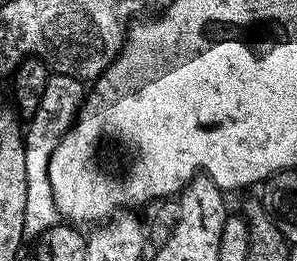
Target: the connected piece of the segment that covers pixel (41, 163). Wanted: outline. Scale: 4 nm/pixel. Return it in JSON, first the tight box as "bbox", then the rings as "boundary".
{"bbox":[22,73,85,241],"boundary":[[[54,73],[42,92],[38,110],[30,115],[29,126],[24,131],[26,198],[25,216],[22,218],[24,241],[36,241],[49,228],[58,225],[60,212],[53,200],[52,185],[49,184],[48,162],[56,150],[59,140],[74,122],[85,97],[84,83],[71,75]]]}

